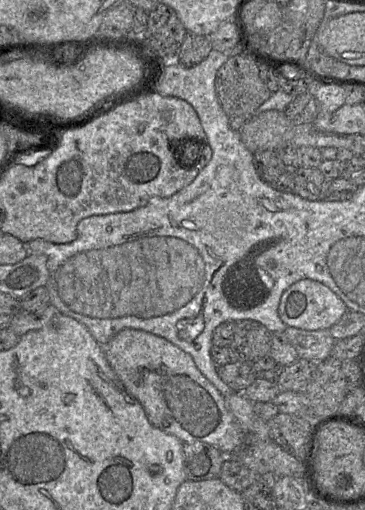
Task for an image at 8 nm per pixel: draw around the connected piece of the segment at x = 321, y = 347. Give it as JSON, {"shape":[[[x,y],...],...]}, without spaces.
{"shape":[[[286,327],[284,333],[295,348],[299,359],[313,362],[328,359],[336,341],[329,330],[304,330]]]}

